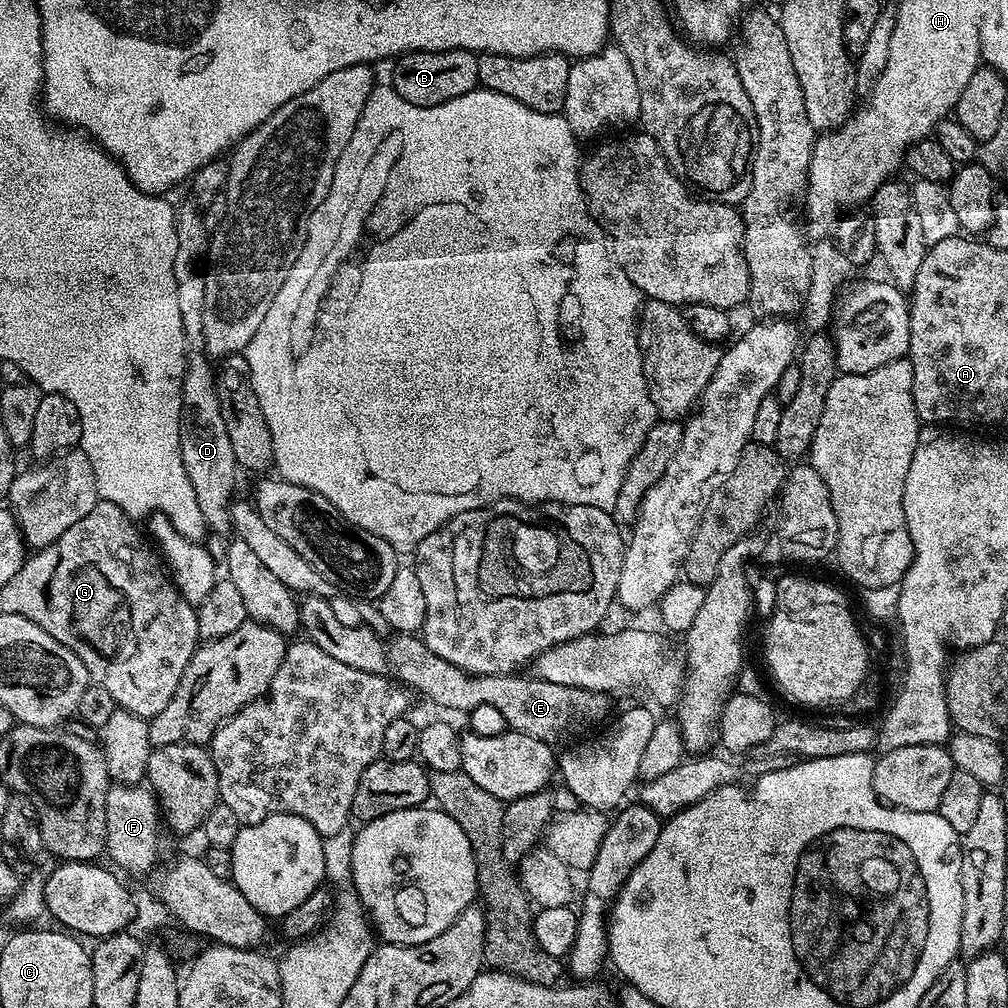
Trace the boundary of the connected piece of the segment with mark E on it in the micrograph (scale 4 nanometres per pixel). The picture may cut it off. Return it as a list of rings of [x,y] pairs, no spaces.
[[[396,634],[391,638],[393,640],[386,644],[391,673],[409,689],[417,688],[422,695],[429,696],[440,708],[453,708],[466,714],[474,710],[474,706],[495,706],[502,718],[506,718],[511,731],[530,734],[530,738],[545,740],[550,745],[555,745],[556,740],[571,741],[583,737],[588,734],[583,732],[590,731],[608,712],[609,697],[603,692],[520,676],[524,674],[472,676],[438,658],[438,654],[429,650],[419,635]]]

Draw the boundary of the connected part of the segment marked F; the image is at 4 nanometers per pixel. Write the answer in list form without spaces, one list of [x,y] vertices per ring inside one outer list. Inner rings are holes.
[[[111,785],[108,789],[106,796],[106,832],[107,832],[107,842],[105,844],[105,853],[108,858],[112,858],[113,865],[118,864],[122,869],[132,873],[132,874],[142,874],[148,871],[156,862],[158,856],[158,822],[160,823],[160,806],[157,802],[155,795],[143,785]]]

